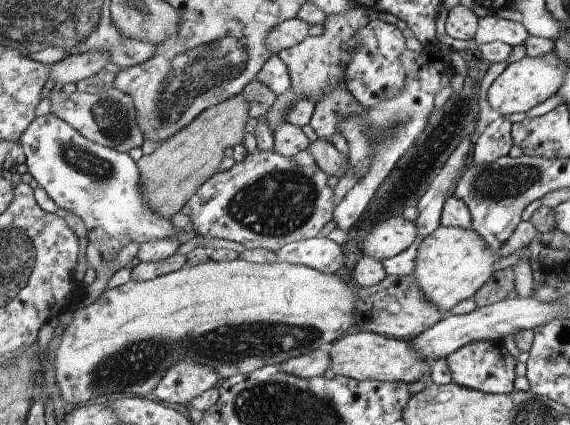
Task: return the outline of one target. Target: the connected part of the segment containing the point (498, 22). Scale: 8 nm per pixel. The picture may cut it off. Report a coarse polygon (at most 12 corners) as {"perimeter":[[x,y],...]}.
{"perimeter":[[497,16],[480,19],[478,45],[502,41],[523,45],[530,37],[519,22]]}

